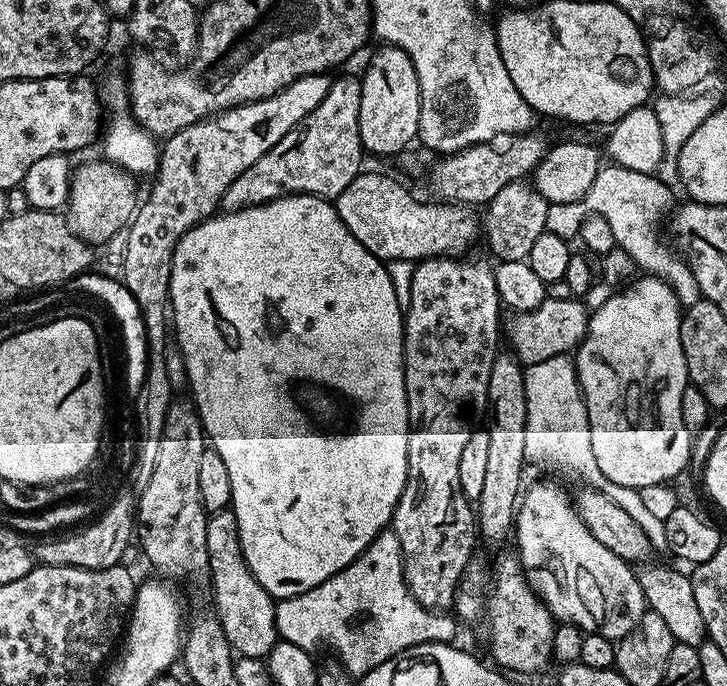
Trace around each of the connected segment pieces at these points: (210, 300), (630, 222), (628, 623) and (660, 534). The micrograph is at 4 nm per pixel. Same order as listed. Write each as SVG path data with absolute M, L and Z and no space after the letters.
M301 192L279 196L276 200L268 200L264 204L255 204L253 208L234 208L213 214L201 224L194 225L176 244L174 262L170 270L170 286L168 287L168 302L170 305L170 324L174 329L174 343L180 348L185 360L185 369L188 371L188 388L192 392L191 399L194 407L200 414L200 423L204 425L207 439L211 447L222 454L222 462L226 462L226 471L230 473L230 490L232 491L232 512L236 515L236 529L240 539L240 553L244 555L246 566L258 578L258 582L277 601L285 600L291 596L306 594L306 590L314 590L326 578L338 574L350 562L354 562L374 542L380 532L385 531L392 523L392 515L398 506L398 498L402 498L402 490L406 486L408 473L408 403L404 389L404 313L400 312L394 285L390 280L388 265L374 256L369 249L358 242L358 238L347 229L346 223L339 217L335 203L322 196L311 196Z
M608 164L601 167L585 198L576 203L548 205L546 230L570 242L579 235L583 222L590 215L597 214L610 224L615 245L630 254L641 271L666 280L675 290L681 307L696 305L702 297L688 261L681 253L672 252L666 245L660 244L656 234L656 224L673 207L672 191L673 187L662 183L657 175Z
M536 484L533 488L525 487L516 510L514 540L515 538L515 551L520 566L528 577L528 585L550 610L553 621L572 624L585 634L602 634L602 638L613 642L620 641L623 636L630 634L630 630L634 630L634 626L638 626L645 614L646 605L633 565L618 558L614 550L606 550L606 546L602 546L602 542L598 542L598 538L586 530L571 495L567 496L556 487L544 484Z
M571 355L558 358L546 358L546 362L529 364L524 368L524 385L526 386L526 454L531 463L545 464L548 468L557 468L576 480L581 485L598 490L618 502L626 514L634 520L652 543L653 549L667 549L664 520L653 515L635 488L618 486L610 482L598 470L598 458L594 458L594 446L590 446L590 422L584 395L576 377L576 361Z

